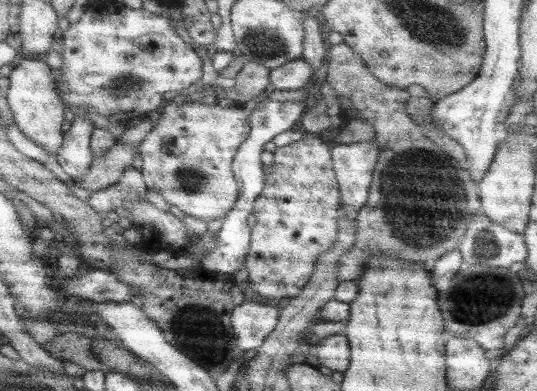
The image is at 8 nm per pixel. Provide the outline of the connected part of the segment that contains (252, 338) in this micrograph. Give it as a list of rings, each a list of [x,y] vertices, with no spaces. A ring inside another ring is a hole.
[[[249,300],[240,303],[231,314],[231,327],[237,347],[241,351],[255,352],[277,326],[279,315],[280,310],[265,303]]]

